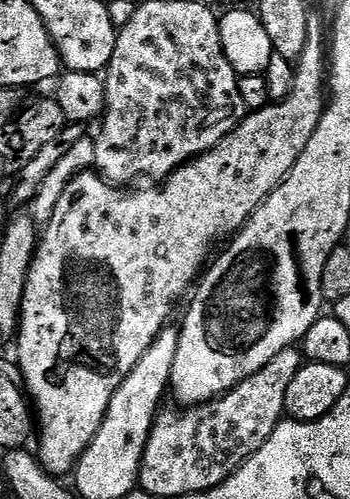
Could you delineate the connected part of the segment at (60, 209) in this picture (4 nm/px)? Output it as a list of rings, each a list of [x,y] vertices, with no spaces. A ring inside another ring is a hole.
[[[318,18],[311,19],[308,26],[308,42],[304,48],[304,54],[297,57],[296,72],[293,89],[286,99],[271,102],[266,107],[261,108],[259,112],[250,112],[245,120],[238,123],[236,130],[232,130],[232,134],[223,138],[215,148],[208,150],[202,156],[196,156],[189,160],[187,164],[175,170],[171,176],[166,177],[157,186],[150,186],[154,188],[142,188],[139,192],[130,192],[134,190],[123,190],[121,187],[109,184],[103,176],[98,175],[97,171],[87,170],[79,172],[78,175],[71,178],[64,194],[60,195],[51,220],[44,225],[44,231],[38,241],[38,251],[35,252],[34,260],[30,263],[30,273],[24,290],[20,323],[16,333],[18,368],[22,371],[20,380],[32,401],[33,411],[36,413],[36,444],[38,440],[36,457],[39,463],[44,466],[44,470],[49,472],[51,476],[62,478],[65,477],[65,472],[66,475],[73,473],[78,460],[84,454],[84,450],[88,450],[92,438],[96,438],[96,430],[100,430],[100,426],[104,422],[104,414],[108,414],[108,402],[112,402],[112,394],[116,394],[120,382],[124,382],[124,378],[128,378],[128,374],[132,374],[132,366],[136,366],[136,362],[140,362],[140,358],[144,358],[144,350],[148,350],[148,346],[152,346],[152,342],[162,332],[162,329],[171,323],[170,315],[173,314],[178,299],[186,291],[189,293],[195,287],[199,277],[203,275],[204,269],[211,259],[210,251],[213,250],[214,244],[220,243],[219,245],[221,245],[241,232],[243,226],[250,221],[251,214],[282,185],[283,180],[292,170],[292,166],[296,166],[300,154],[304,154],[312,134],[318,129],[318,123],[324,111],[322,88],[324,92],[328,84],[328,48],[327,45],[326,48],[322,45],[322,24]]]

